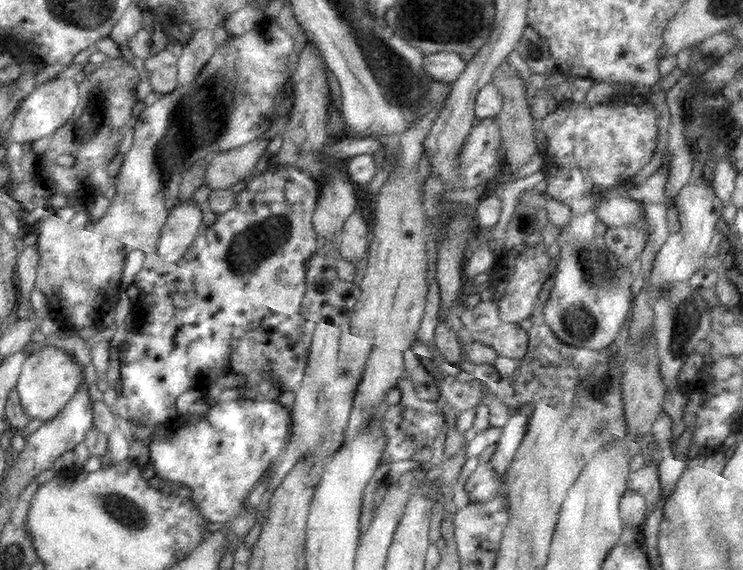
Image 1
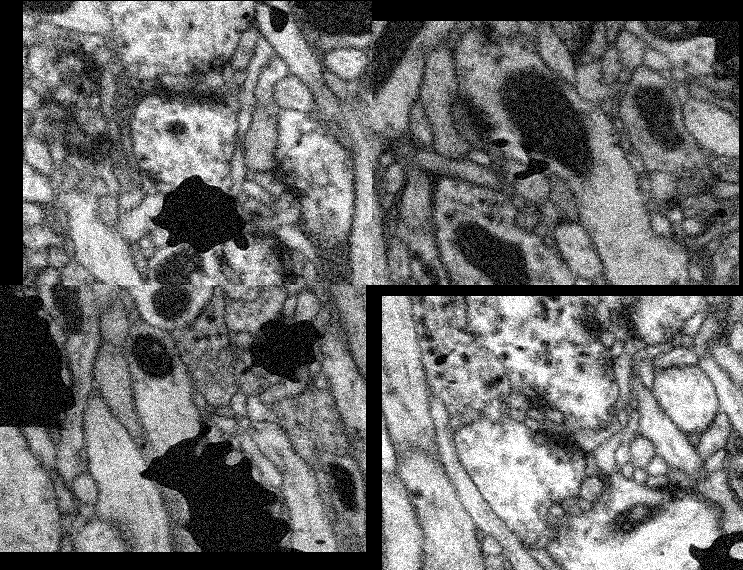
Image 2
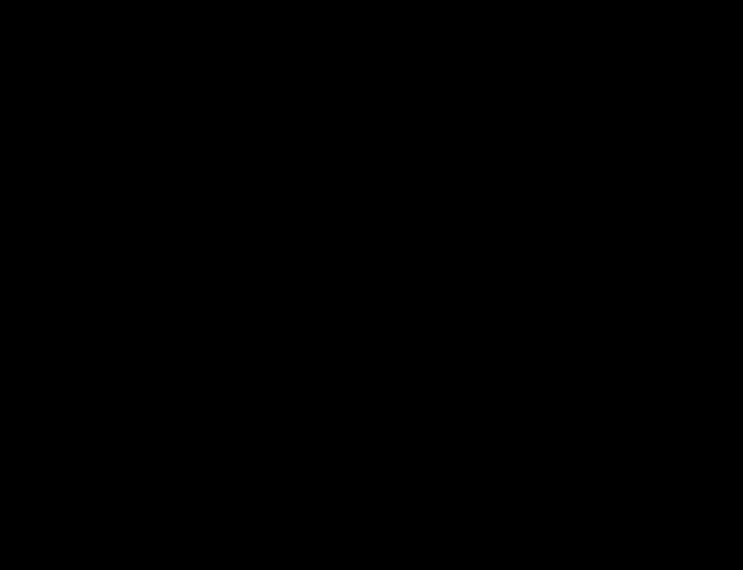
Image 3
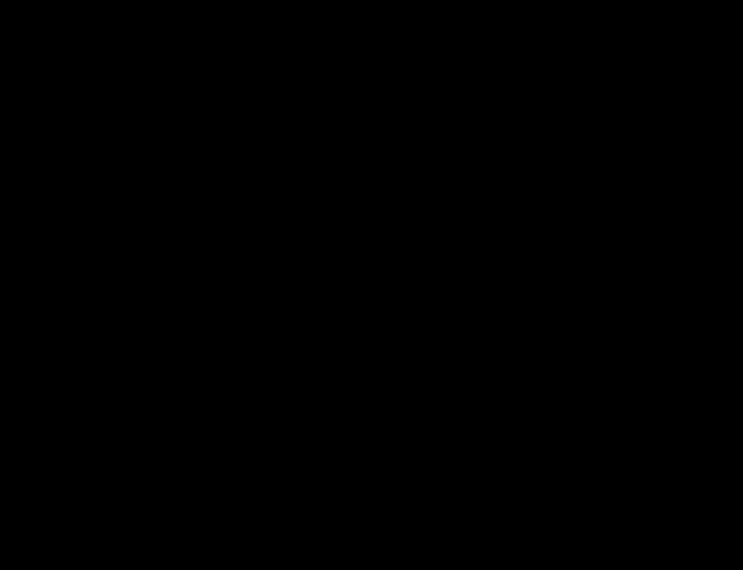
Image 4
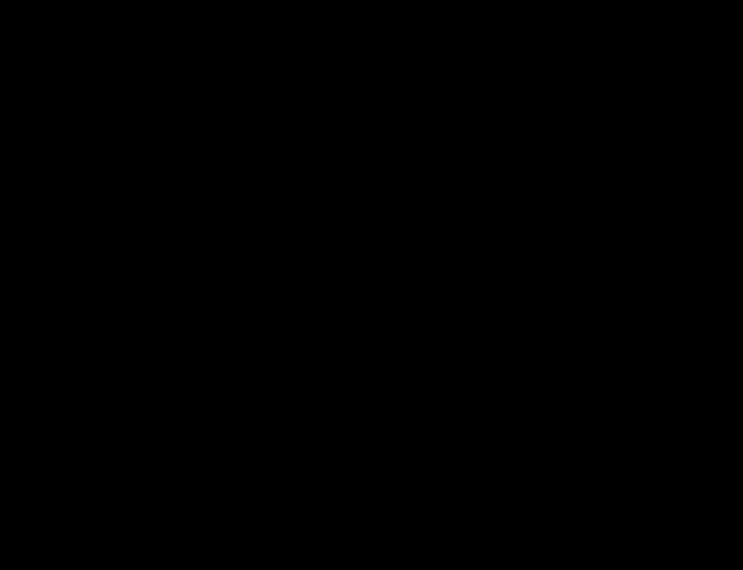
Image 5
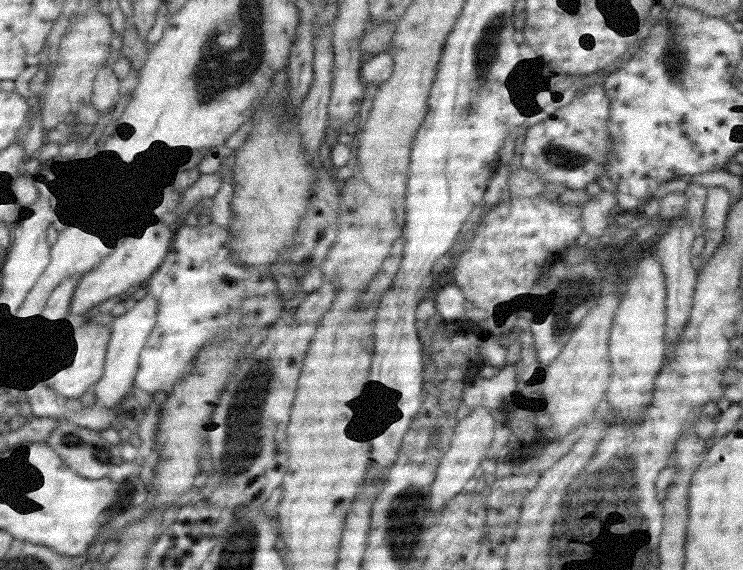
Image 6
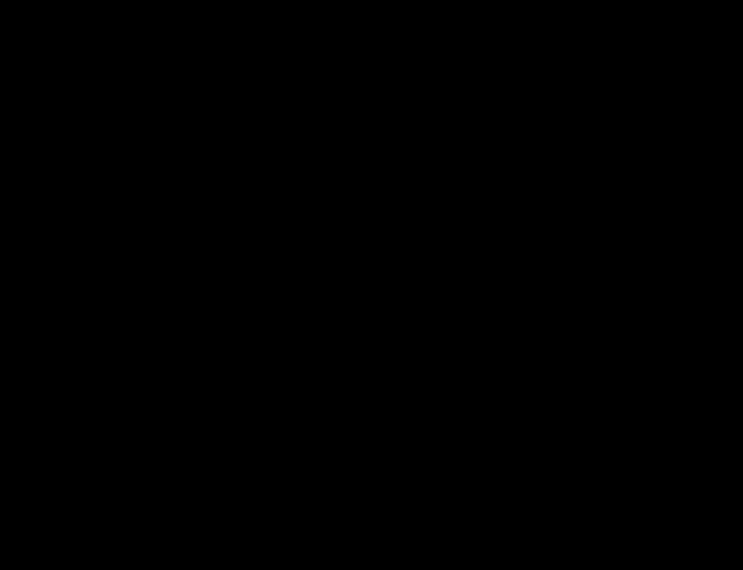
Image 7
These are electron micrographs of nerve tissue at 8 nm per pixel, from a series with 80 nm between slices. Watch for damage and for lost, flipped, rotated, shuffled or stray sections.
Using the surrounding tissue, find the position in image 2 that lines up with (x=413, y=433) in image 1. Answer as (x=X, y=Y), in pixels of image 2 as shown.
(x=306, y=422)

